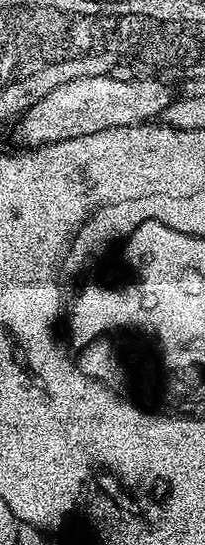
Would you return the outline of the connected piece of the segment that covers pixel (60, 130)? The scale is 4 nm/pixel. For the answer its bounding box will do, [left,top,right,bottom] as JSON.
[19,74,173,148]

